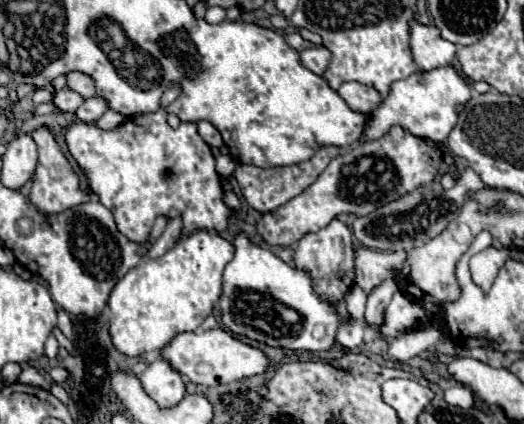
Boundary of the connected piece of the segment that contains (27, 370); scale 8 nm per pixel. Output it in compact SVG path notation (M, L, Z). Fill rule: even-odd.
M32 365L24 367L24 371L22 371L22 375L20 375L20 381L22 381L22 383L28 383L28 385L42 387L42 389L50 389L50 381L44 379Z

